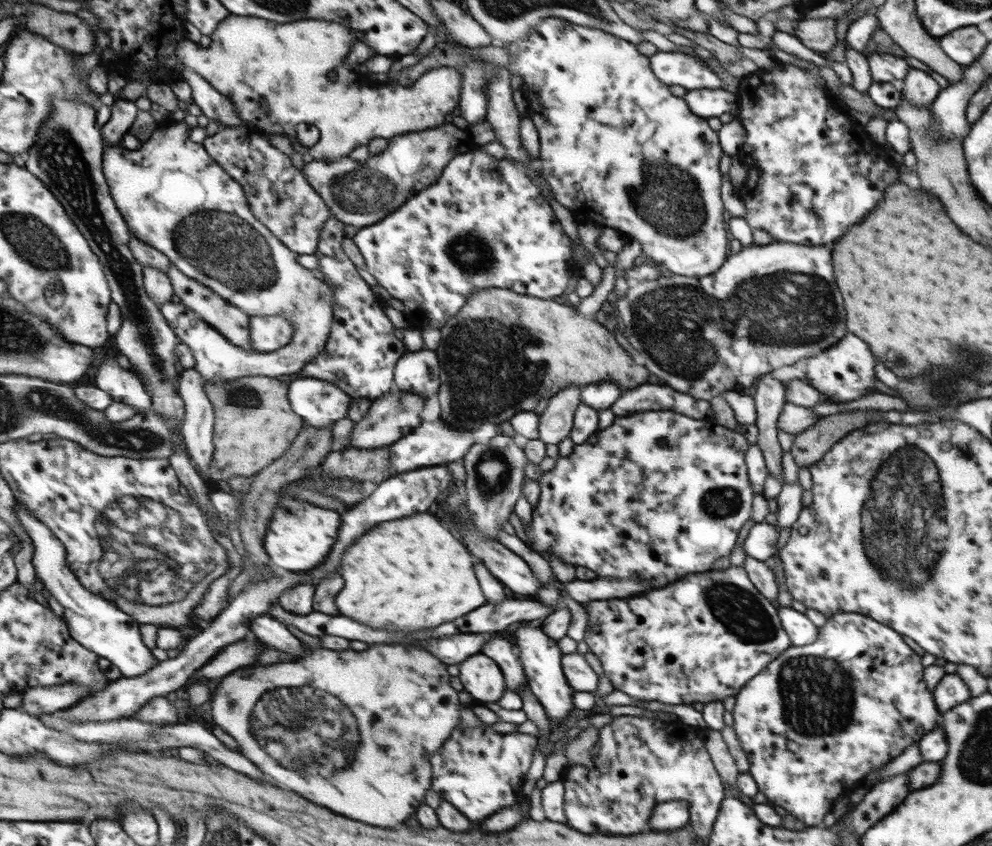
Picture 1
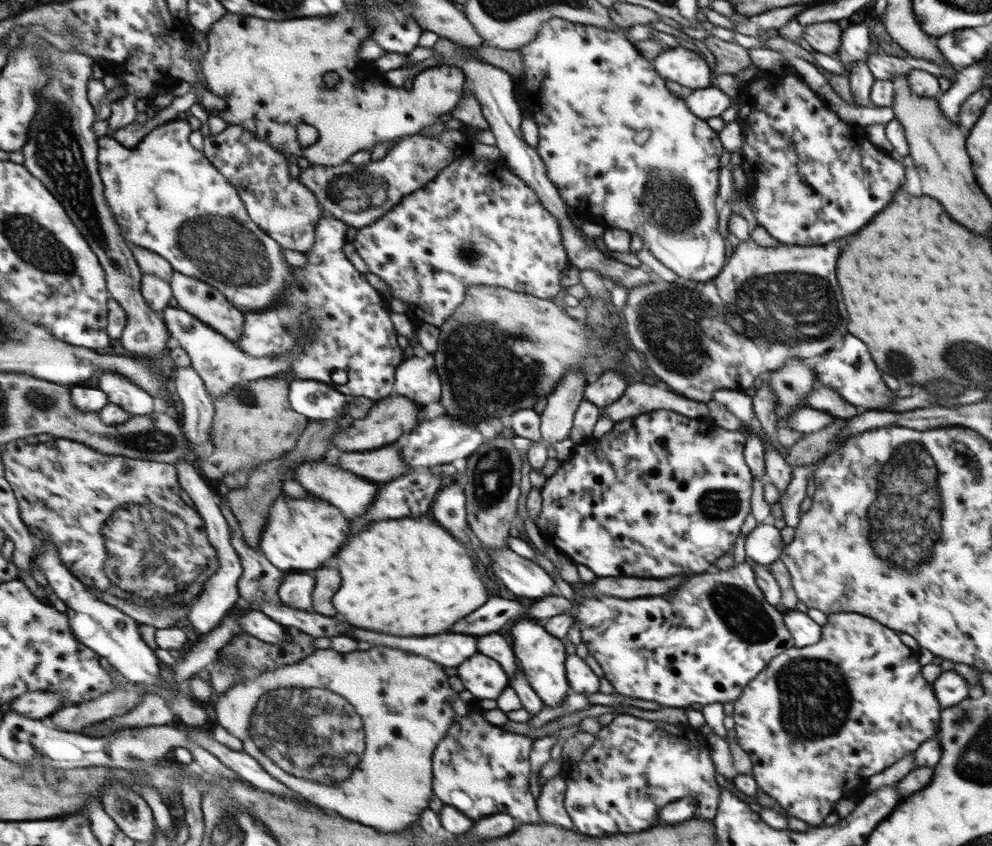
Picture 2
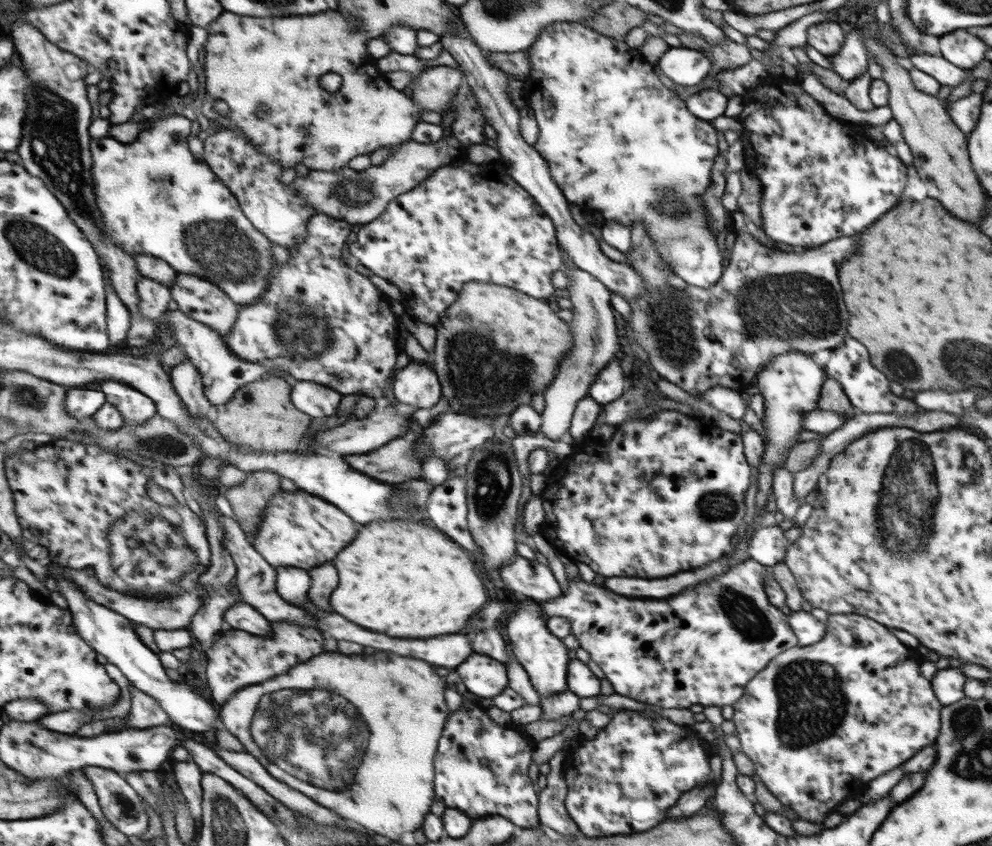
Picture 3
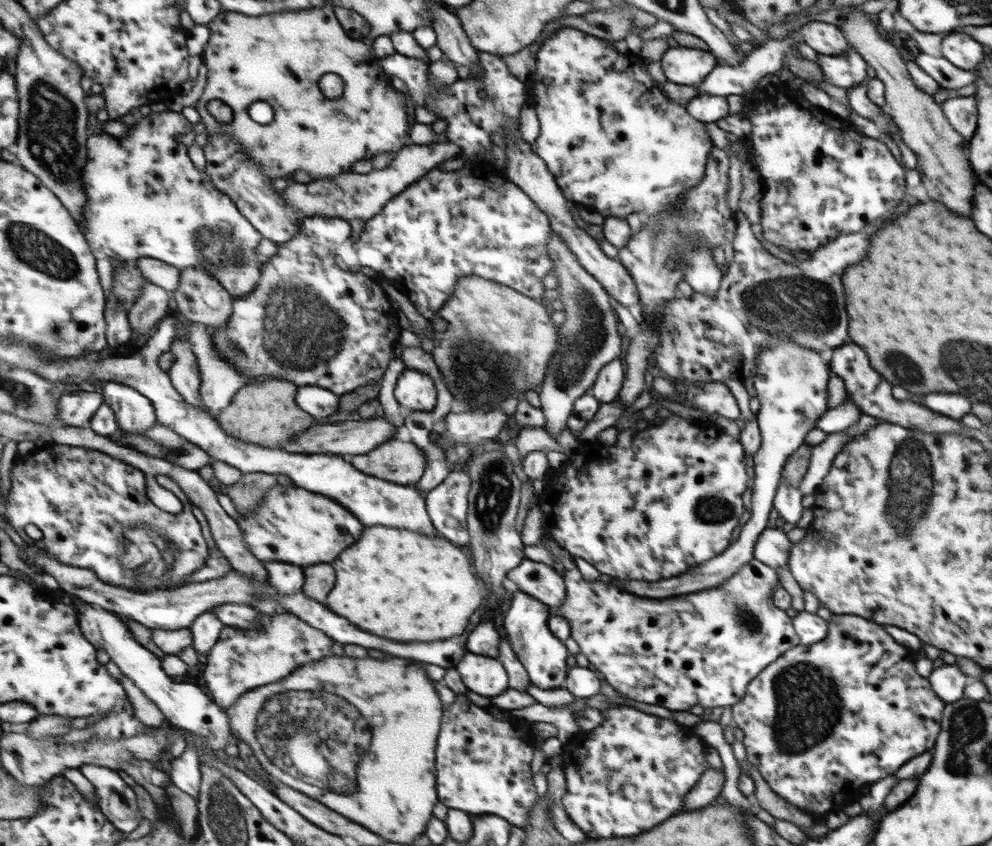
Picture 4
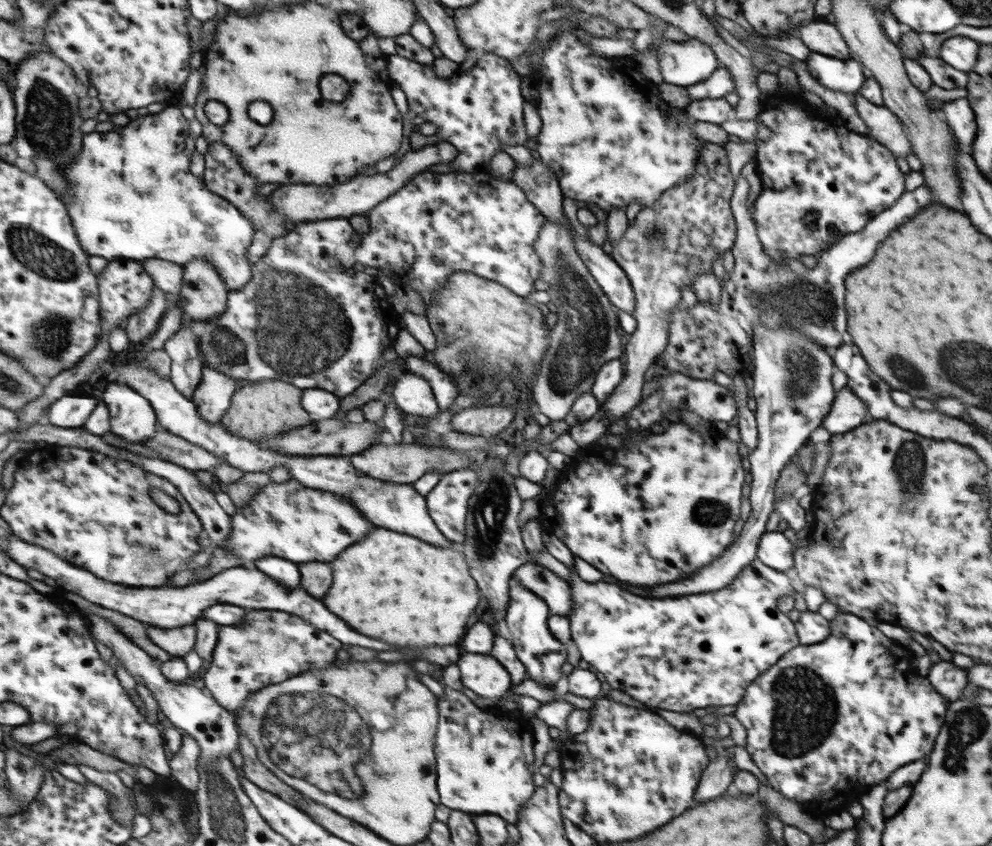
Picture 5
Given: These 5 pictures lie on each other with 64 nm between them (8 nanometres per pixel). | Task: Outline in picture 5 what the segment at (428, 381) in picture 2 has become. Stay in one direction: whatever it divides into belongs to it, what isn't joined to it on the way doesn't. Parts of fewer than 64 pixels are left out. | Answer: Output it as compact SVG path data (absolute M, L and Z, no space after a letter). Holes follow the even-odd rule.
M413 373L399 374L392 389L392 399L405 415L423 418L437 415L437 404L429 383Z

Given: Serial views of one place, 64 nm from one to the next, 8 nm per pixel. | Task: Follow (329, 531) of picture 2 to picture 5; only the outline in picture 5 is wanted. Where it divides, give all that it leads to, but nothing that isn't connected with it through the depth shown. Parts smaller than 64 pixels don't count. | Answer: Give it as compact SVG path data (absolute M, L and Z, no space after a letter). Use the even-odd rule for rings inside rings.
M292 478L289 482L270 483L265 485L246 504L238 506L236 513L232 516L232 529L226 540L226 547L219 547L209 560L209 563L202 570L201 581L210 579L216 574L227 569L239 567L246 562L256 562L269 556L279 556L287 558L291 562L303 564L303 562L333 562L345 548L361 540L373 526L353 508L353 502L347 500L345 496L337 496L333 492L309 488Z

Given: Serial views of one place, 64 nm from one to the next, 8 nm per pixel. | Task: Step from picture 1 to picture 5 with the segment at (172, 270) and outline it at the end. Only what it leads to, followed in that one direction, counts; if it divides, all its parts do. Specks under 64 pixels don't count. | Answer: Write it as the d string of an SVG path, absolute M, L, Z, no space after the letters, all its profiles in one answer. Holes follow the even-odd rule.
M205 257L184 266L184 285L178 304L193 321L208 321L223 316L228 309L227 284L219 269Z

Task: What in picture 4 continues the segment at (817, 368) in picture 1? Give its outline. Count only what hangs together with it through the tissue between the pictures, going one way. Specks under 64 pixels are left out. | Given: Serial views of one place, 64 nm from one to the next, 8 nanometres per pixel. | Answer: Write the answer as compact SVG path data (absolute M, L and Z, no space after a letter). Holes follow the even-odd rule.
M851 342L833 349L833 355L829 362L829 368L833 370L833 376L843 380L847 397L860 413L884 418L886 423L901 425L901 428L913 428L913 430L919 430L919 432L925 432L925 434L959 434L959 436L966 436L967 432L961 428L961 424L947 418L947 416L941 416L941 414L931 412L927 408L921 408L913 402L897 402L891 396L891 384L885 382L869 366L871 364L867 362L863 350L855 344L851 344Z

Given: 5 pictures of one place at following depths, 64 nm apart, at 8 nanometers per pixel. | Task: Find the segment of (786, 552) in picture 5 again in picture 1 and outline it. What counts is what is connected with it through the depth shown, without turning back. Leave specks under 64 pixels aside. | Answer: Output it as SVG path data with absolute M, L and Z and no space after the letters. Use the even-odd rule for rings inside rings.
M763 521L755 523L749 529L743 541L742 549L746 556L765 562L778 552L775 544L777 544L776 528Z

